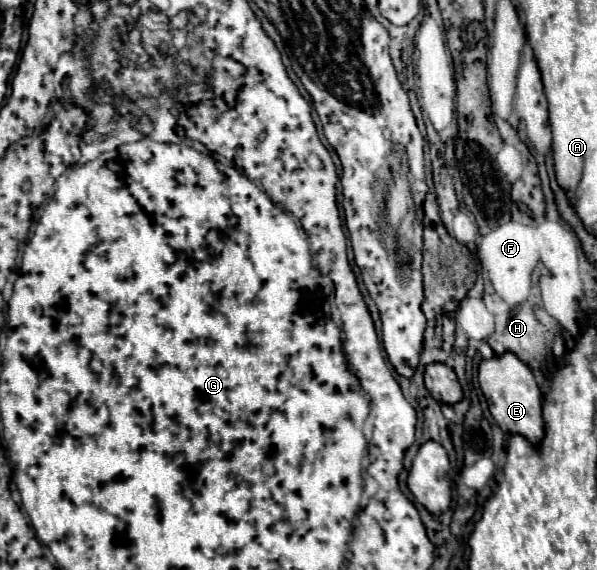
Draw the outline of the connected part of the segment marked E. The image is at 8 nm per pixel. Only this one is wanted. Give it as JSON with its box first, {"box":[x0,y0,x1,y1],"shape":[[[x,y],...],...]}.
{"box":[478,353,542,443],"shape":[[[502,353],[480,363],[478,381],[488,401],[494,421],[504,433],[522,433],[528,441],[538,443],[542,439],[542,391],[530,371],[530,367],[514,353]]]}

